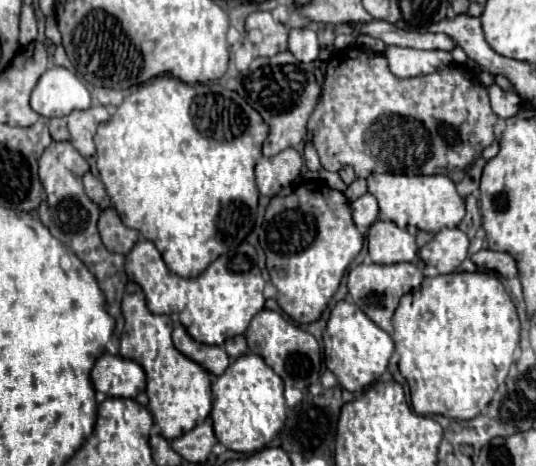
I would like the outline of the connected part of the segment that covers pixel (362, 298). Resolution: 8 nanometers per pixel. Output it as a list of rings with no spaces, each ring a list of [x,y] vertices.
[[[360,264],[348,274],[348,290],[354,304],[382,330],[392,334],[392,316],[398,308],[402,294],[418,288],[424,280],[422,270],[416,264]]]

